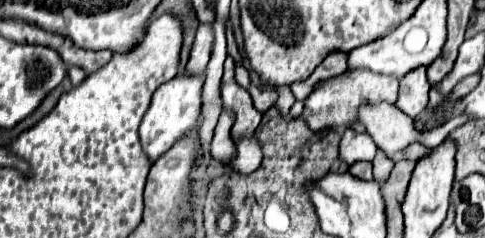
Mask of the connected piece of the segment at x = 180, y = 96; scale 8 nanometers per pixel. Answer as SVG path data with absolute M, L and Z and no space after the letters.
M176 76L170 82L164 82L152 96L150 106L140 124L140 140L142 150L150 162L156 162L184 132L194 128L200 112L200 96L202 96L204 76Z

